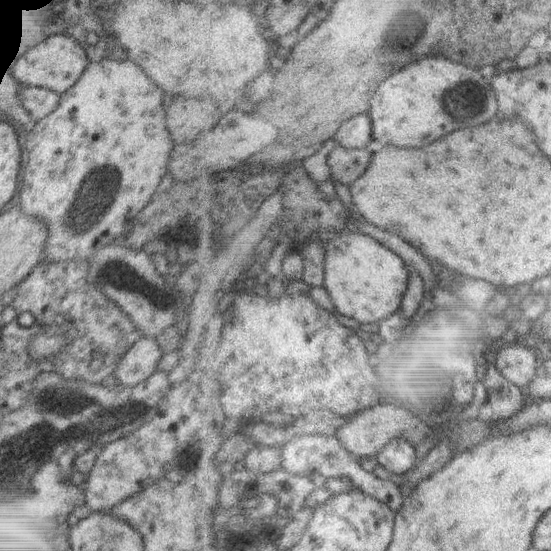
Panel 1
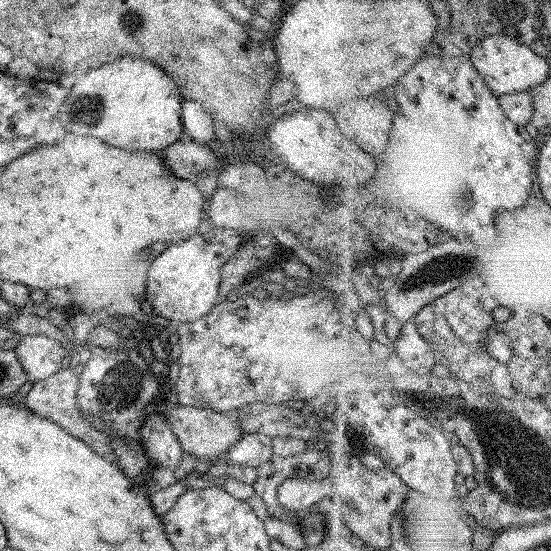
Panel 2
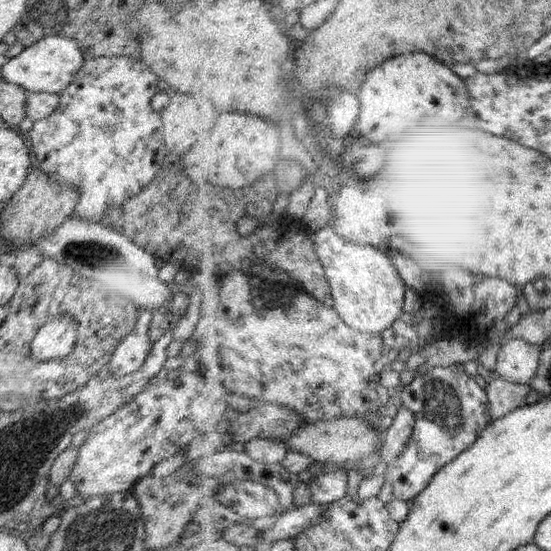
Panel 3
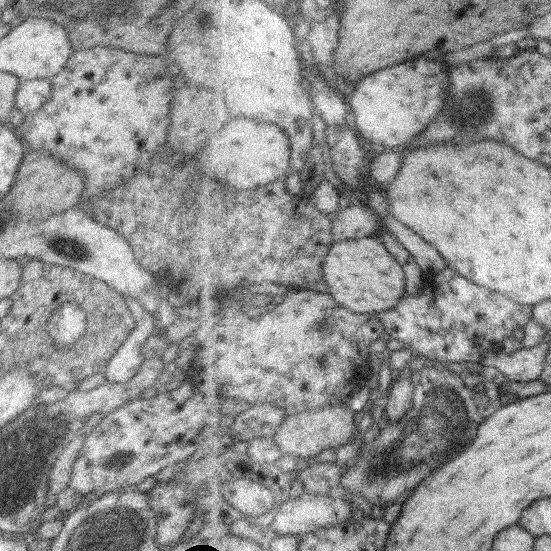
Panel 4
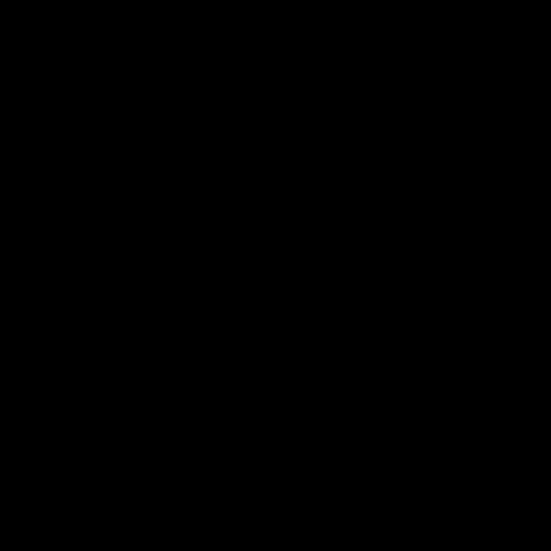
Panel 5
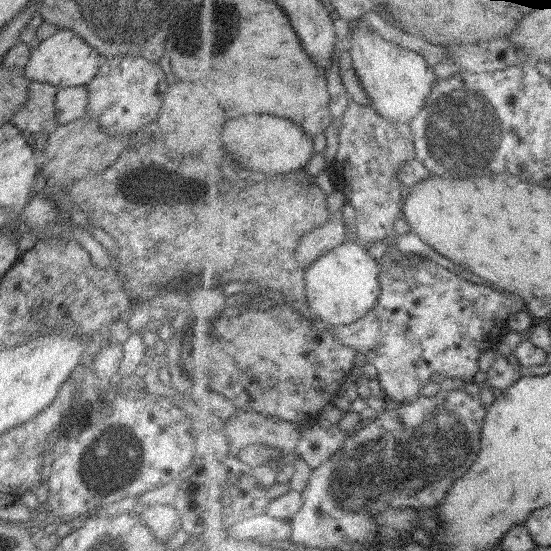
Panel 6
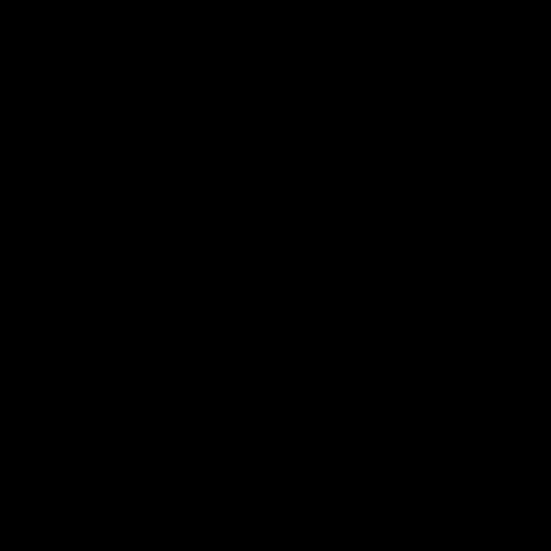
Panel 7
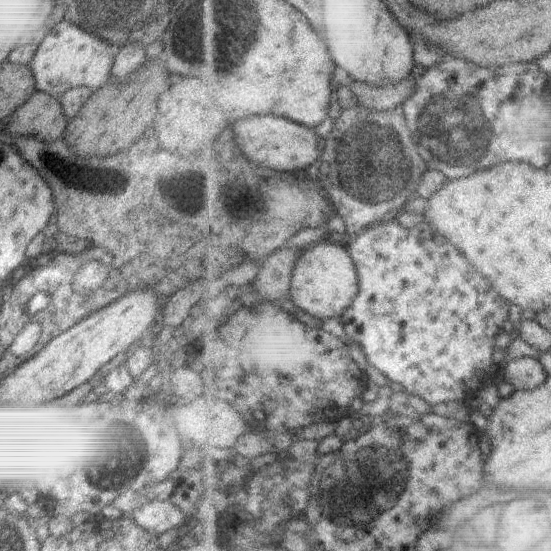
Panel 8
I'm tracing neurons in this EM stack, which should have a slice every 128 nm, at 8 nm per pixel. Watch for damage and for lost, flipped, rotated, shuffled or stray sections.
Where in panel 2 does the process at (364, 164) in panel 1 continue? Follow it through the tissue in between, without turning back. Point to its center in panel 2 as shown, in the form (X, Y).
(184, 159)

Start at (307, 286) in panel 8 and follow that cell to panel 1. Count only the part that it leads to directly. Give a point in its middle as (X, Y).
(368, 280)

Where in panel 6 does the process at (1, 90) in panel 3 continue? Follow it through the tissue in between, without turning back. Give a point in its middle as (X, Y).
(38, 116)

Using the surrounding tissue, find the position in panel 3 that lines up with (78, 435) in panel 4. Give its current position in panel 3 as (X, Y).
(73, 433)

